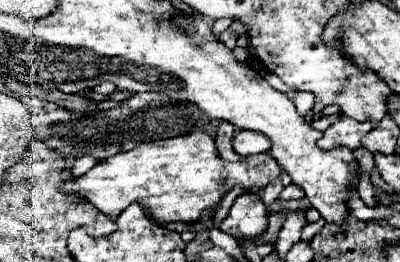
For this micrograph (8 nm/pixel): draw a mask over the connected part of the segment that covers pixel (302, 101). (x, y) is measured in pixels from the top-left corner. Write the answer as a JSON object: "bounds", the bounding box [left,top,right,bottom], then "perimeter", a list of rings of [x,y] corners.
{"bounds":[287,90,315,116],"perimeter":[[[295,90],[295,92],[289,92],[287,98],[293,100],[293,104],[295,104],[295,108],[297,108],[297,112],[301,116],[307,116],[311,112],[311,108],[315,106],[315,96],[311,92],[299,92],[299,90]]]}

